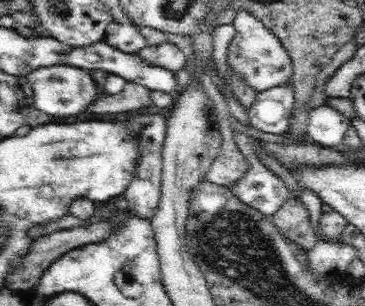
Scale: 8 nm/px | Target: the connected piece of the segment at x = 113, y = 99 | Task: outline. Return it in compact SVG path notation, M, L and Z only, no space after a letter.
M126 81L122 91L117 94L100 95L94 103L90 103L82 113L122 113L138 110L152 104L150 90L139 83Z

